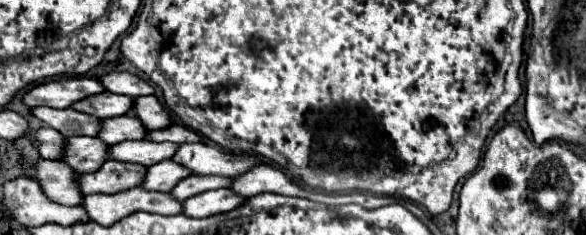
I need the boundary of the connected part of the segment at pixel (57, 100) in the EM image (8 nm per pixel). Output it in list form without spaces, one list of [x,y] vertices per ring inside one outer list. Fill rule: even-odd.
[[[62,77],[42,83],[24,95],[28,107],[54,107],[70,109],[76,101],[106,91],[98,79],[90,77]]]

